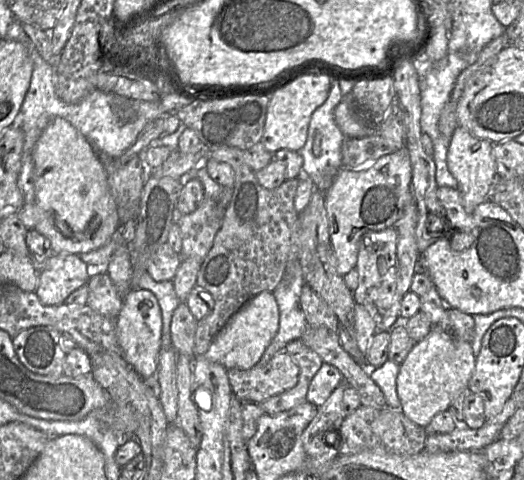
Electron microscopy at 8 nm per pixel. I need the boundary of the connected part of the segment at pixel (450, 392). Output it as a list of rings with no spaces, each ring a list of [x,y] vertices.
[[[433,327],[400,364],[396,380],[400,410],[409,420],[425,428],[436,414],[448,410],[457,393],[468,388],[475,358],[471,343],[457,340],[441,328]]]

